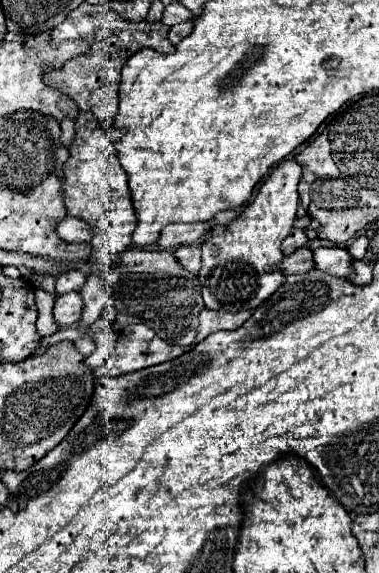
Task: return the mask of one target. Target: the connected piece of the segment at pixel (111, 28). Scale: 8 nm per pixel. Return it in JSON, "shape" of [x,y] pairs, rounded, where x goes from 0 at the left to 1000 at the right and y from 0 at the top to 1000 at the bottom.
{"shape":[[[301,30],[290,40],[274,37],[269,51],[259,51],[259,58],[248,61],[253,75],[237,82],[237,89],[174,106],[164,120],[132,120],[132,117],[116,120],[116,145],[190,169],[190,176],[206,183],[216,197],[253,201],[264,222],[280,229],[296,220],[301,204],[311,197],[311,145],[332,103],[380,82],[396,82],[422,92],[454,92],[459,82],[443,72],[443,54],[449,47],[422,37],[343,40],[317,30]]]}

